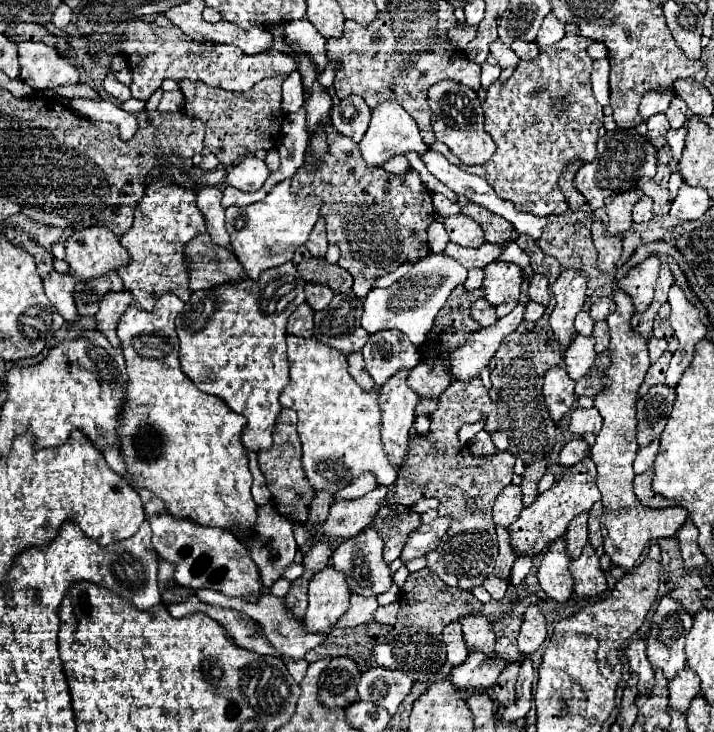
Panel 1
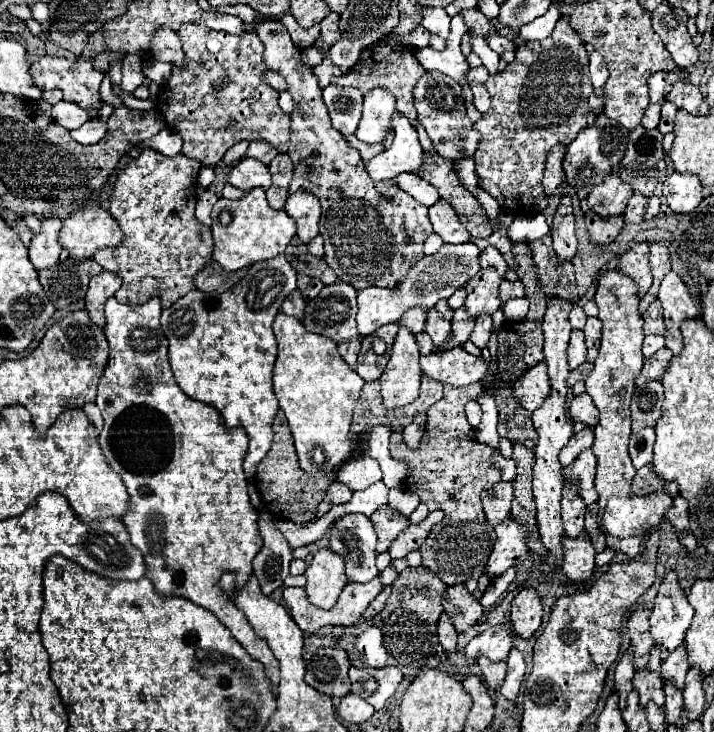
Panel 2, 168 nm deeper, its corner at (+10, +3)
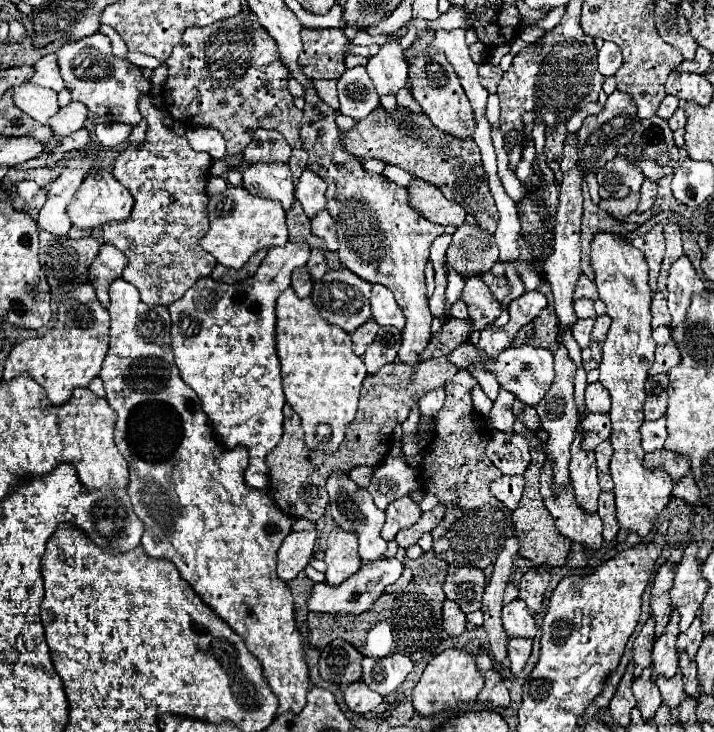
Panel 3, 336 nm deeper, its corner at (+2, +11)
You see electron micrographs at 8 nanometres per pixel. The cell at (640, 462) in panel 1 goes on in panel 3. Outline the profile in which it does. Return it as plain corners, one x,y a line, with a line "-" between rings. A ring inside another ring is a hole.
660,418
656,422
644,422
642,428
642,448
644,452
654,452
664,448
666,442
666,418

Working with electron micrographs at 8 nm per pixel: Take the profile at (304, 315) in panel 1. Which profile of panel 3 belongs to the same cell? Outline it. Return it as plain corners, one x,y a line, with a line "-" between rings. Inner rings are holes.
296,268
292,272
292,288
298,294
298,298
308,298
312,292
312,278
306,268

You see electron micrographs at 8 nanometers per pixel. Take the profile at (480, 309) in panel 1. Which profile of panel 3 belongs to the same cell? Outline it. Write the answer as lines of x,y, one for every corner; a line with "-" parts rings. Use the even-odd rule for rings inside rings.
448,318
444,322
444,326
440,328
440,332
436,332
430,340
430,344
426,346
426,350
422,352
422,360
428,358
438,358
438,356
448,356
458,344
466,342
470,332
472,332
472,320
456,320
456,318

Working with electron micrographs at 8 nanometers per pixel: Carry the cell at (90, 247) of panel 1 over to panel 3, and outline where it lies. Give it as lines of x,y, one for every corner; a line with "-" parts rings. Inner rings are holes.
102,172
102,174
90,174
84,178
80,190
76,192
74,200
68,206
68,216
72,220
72,224
80,230
96,230
102,228
106,222
120,222
120,220
128,220
130,212
132,212
132,194
110,174
110,172

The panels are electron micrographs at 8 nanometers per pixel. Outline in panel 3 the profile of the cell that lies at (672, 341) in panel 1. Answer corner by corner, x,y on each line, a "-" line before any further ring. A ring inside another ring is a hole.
656,292
652,298
652,328
670,326
670,312
666,306
666,296

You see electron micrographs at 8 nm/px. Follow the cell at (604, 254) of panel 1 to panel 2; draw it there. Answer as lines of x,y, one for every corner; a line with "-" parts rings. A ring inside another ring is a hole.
592,210
586,212
586,228
590,232
590,238
596,244
610,244
622,230
624,218
622,216
610,216
610,218
600,218

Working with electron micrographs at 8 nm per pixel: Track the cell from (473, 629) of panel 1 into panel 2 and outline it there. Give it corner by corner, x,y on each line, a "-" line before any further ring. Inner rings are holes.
464,584
448,586
442,596
444,612
452,618
452,624
456,630
466,630
476,624
476,620
482,616
482,606
476,596
472,596

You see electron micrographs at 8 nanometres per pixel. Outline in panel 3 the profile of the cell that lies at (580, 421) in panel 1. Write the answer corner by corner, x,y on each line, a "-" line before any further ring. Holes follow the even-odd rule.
600,382
586,386
586,408
588,412
608,412
610,410
610,394

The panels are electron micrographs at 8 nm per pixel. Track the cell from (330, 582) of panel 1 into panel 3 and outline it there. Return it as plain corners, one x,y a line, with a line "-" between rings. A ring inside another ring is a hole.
334,528
328,536
326,546
326,584
338,586
354,572
360,570
362,562
358,558
358,538
352,532
344,532
342,528

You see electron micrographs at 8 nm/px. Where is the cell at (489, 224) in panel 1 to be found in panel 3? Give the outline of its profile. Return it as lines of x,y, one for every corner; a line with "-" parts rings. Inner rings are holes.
382,106
376,108
364,120
358,120
356,128
348,134
342,134
344,148
354,156
378,158
386,164
394,164
430,184
436,184
448,200
458,202
468,214
472,214
480,228
494,234
498,226
498,212
494,198
488,190
486,172
482,168
480,152
474,140
458,140
434,128
434,124
424,114
414,114
408,108
398,106
394,114
388,114

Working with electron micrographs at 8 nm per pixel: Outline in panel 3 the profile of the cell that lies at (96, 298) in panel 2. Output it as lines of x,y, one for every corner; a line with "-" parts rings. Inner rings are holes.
110,244
100,246
100,256
94,260
94,264
92,264
90,272
88,272
88,278
90,278
90,284
96,290
98,302
104,308
108,308
108,304
110,304
108,288
110,288
112,280
122,276
122,270
126,268
126,264
128,264
128,258
124,256
124,252
116,250

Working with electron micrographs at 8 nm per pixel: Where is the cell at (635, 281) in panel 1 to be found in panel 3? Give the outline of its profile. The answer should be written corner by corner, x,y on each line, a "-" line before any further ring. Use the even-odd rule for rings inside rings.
656,224
652,226
650,232
646,232
644,236
638,236
632,242
638,250
642,250
642,254
646,256
646,262
650,266
650,288
656,290
656,278
660,272
660,264
664,258
664,234
662,234
662,226

